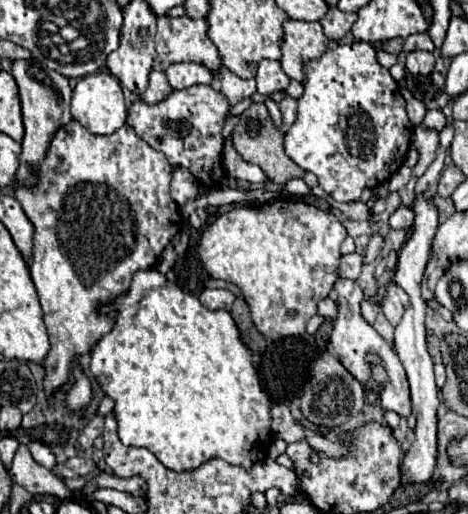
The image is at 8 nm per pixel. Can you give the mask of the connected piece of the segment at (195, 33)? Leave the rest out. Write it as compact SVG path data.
M162 16L162 18L158 18L158 30L156 30L154 44L156 44L156 52L158 52L154 70L164 72L170 64L176 64L176 62L196 62L196 64L204 64L216 76L220 74L222 58L220 58L214 42L208 38L208 22L206 20L194 20L188 16L180 16L180 18Z

